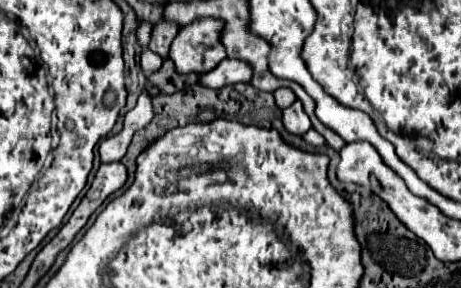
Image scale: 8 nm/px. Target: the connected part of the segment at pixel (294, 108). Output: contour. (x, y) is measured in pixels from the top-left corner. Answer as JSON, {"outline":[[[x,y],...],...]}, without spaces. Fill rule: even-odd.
{"outline":[[[297,99],[291,107],[287,107],[287,109],[283,111],[281,121],[283,121],[283,127],[285,127],[289,133],[293,133],[293,135],[305,135],[307,129],[309,129],[309,117],[307,117],[307,113],[303,111],[303,105],[301,105],[299,99]]]}

